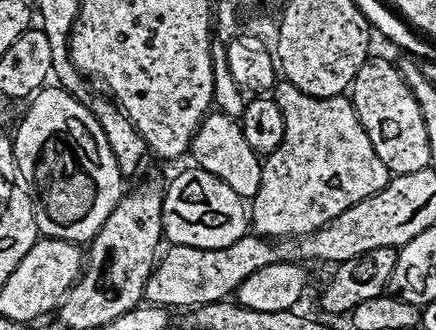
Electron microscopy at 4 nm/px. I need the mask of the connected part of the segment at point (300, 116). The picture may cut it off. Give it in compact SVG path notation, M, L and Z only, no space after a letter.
M282 82L277 85L276 99L284 114L284 140L271 156L262 160L260 190L256 190L248 208L248 220L257 235L267 238L304 236L344 214L348 206L356 206L356 202L364 202L364 198L384 190L392 173L380 162L353 103L345 95L309 96L304 90Z

